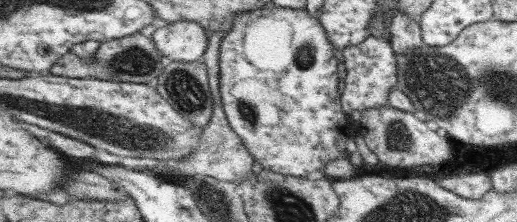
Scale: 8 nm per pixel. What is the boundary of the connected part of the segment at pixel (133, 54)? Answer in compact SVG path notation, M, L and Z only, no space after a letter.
M133 33L127 35L123 39L111 39L105 41L99 51L95 53L93 59L89 59L89 63L79 61L77 57L73 57L71 53L63 55L63 59L59 59L49 71L51 75L57 77L71 77L71 79L101 79L101 81L117 81L117 83L125 83L125 81L141 81L143 85L151 79L157 79L163 71L163 57L159 55L159 51L153 45L153 39L143 37L141 33Z

